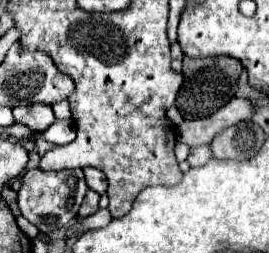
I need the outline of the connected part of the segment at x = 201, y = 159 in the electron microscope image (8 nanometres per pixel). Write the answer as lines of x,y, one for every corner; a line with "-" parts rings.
198,145
198,147
192,147
192,149
190,149
190,155
188,155
190,167
206,165
210,159
212,159
212,151
210,151
208,145

